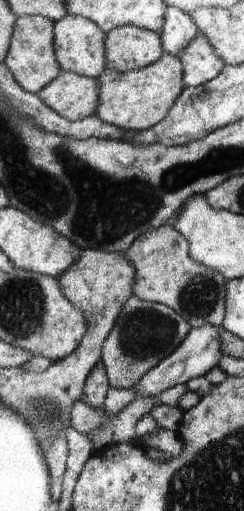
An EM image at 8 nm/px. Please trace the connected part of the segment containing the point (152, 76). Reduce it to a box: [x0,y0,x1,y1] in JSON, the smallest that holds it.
[96,52,185,133]

